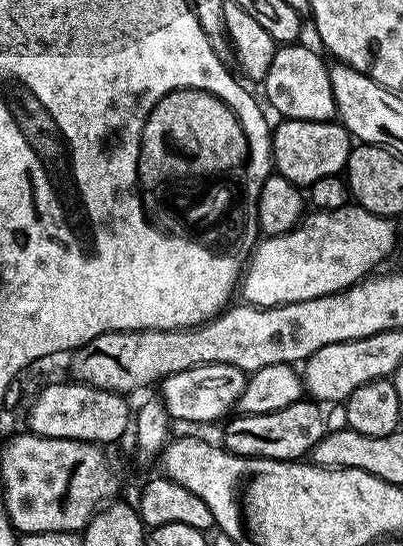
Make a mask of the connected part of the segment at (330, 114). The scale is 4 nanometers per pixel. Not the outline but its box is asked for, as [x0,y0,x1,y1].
[263,44,337,121]

